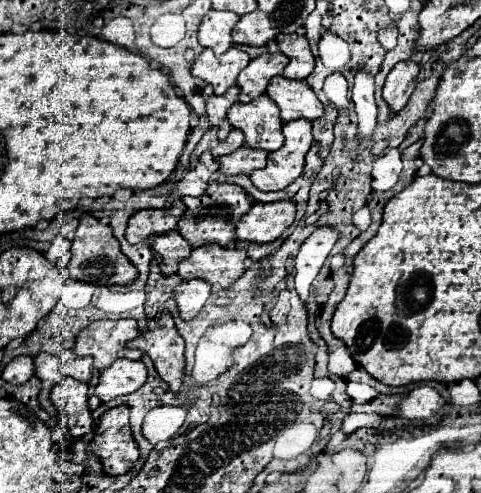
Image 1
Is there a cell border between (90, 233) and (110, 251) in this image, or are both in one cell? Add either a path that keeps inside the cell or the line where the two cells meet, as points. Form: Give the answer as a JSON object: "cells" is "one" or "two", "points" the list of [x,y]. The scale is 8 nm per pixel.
{"cells":"one","points":[[101,239]]}

